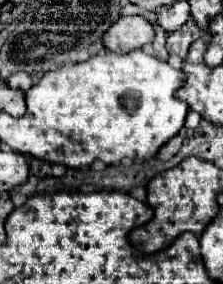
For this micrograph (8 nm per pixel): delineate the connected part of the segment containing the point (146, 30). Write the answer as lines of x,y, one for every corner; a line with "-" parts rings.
121,16
103,36
107,50
117,54
127,54
141,48
147,42
153,42
155,28
143,16

